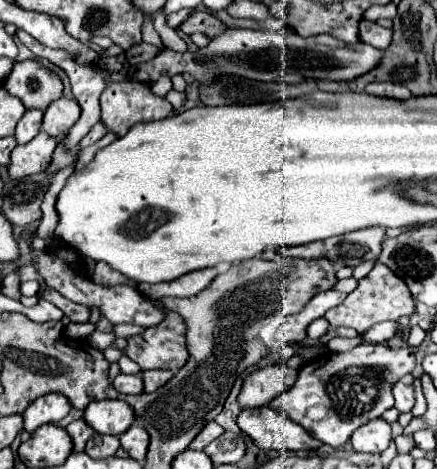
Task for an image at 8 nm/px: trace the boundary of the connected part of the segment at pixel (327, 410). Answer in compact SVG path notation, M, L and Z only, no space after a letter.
M362 343L346 353L326 353L302 365L296 383L270 407L286 413L318 441L338 449L364 423L378 419L394 405L392 387L416 367L412 347L390 347L384 343Z

